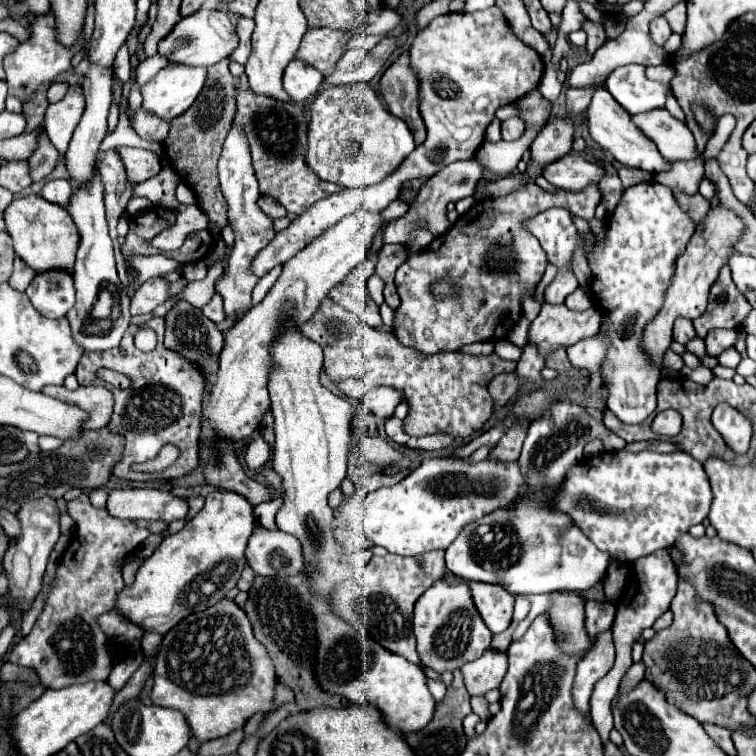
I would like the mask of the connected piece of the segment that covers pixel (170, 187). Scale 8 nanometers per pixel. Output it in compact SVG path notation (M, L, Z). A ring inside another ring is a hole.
M170 167L162 169L156 177L138 183L134 187L134 197L146 197L150 199L154 205L164 205L168 209L176 209L180 203L174 195L178 185L178 177L174 175L174 171Z

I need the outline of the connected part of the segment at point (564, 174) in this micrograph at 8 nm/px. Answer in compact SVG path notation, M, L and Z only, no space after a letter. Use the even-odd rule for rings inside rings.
M568 153L566 157L544 167L542 177L564 191L582 191L592 183L600 183L606 175L604 167L584 159L578 153Z

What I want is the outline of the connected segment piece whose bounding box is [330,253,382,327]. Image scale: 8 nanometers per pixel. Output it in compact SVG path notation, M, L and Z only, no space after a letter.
M376 253L368 255L348 275L348 279L344 279L340 285L336 285L336 289L330 291L330 299L336 301L338 305L342 305L344 309L356 313L366 325L382 327L378 305L370 299L368 289L366 289L366 281L374 273L374 261L376 261Z

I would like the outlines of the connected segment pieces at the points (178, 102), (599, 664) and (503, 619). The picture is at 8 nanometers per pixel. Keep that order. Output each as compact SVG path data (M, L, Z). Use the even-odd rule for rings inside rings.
M166 65L152 81L142 87L142 109L164 121L172 121L194 103L204 81L204 67Z
M606 631L598 637L598 643L592 651L588 651L588 657L584 657L578 663L576 679L574 679L574 705L578 711L588 715L588 699L592 693L594 683L604 677L610 667L614 665L614 643L612 643L612 633Z
M470 583L472 599L476 601L476 609L480 611L486 627L492 633L502 633L508 629L512 621L514 611L514 595L510 595L506 589L500 589L500 585L488 585L488 583Z

